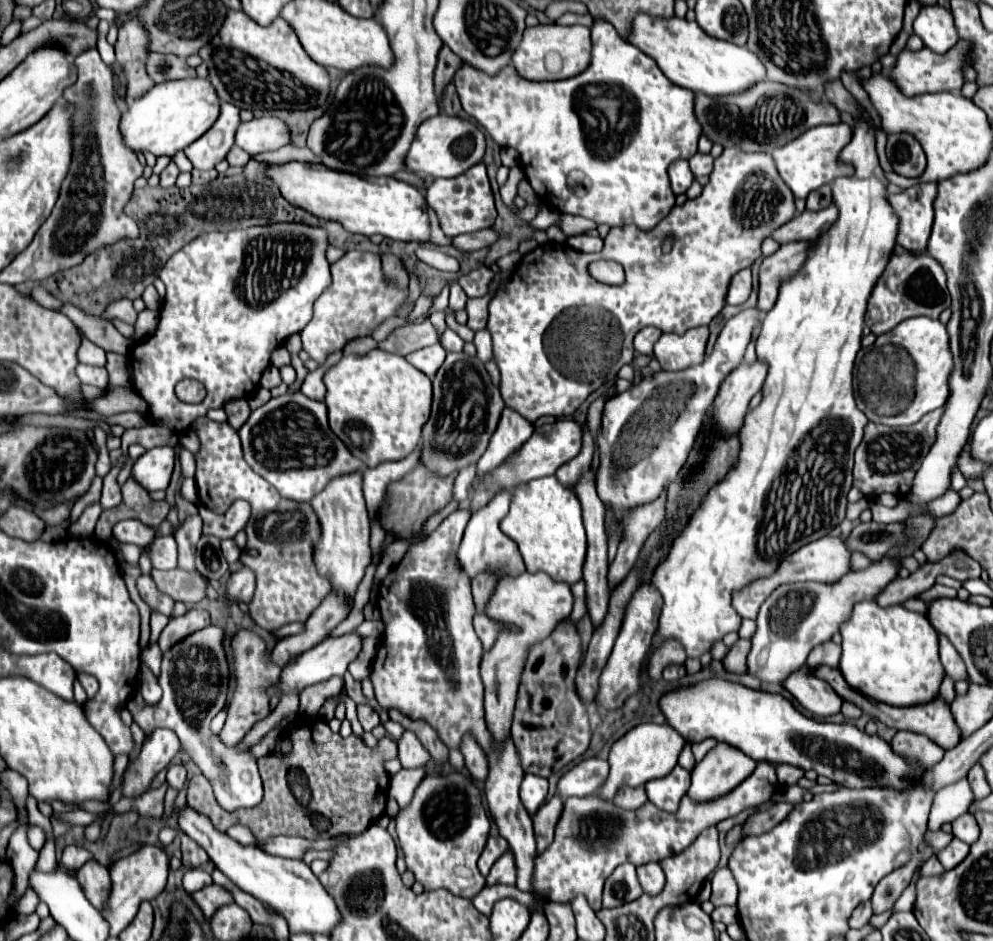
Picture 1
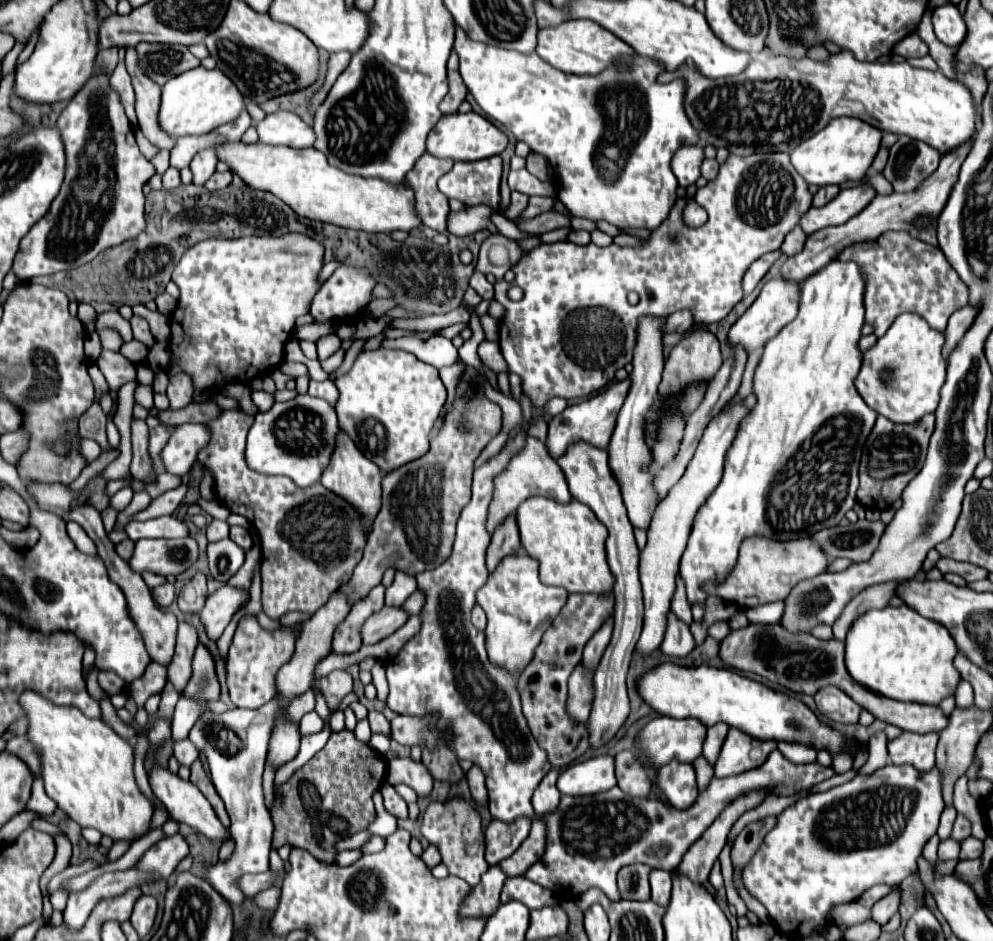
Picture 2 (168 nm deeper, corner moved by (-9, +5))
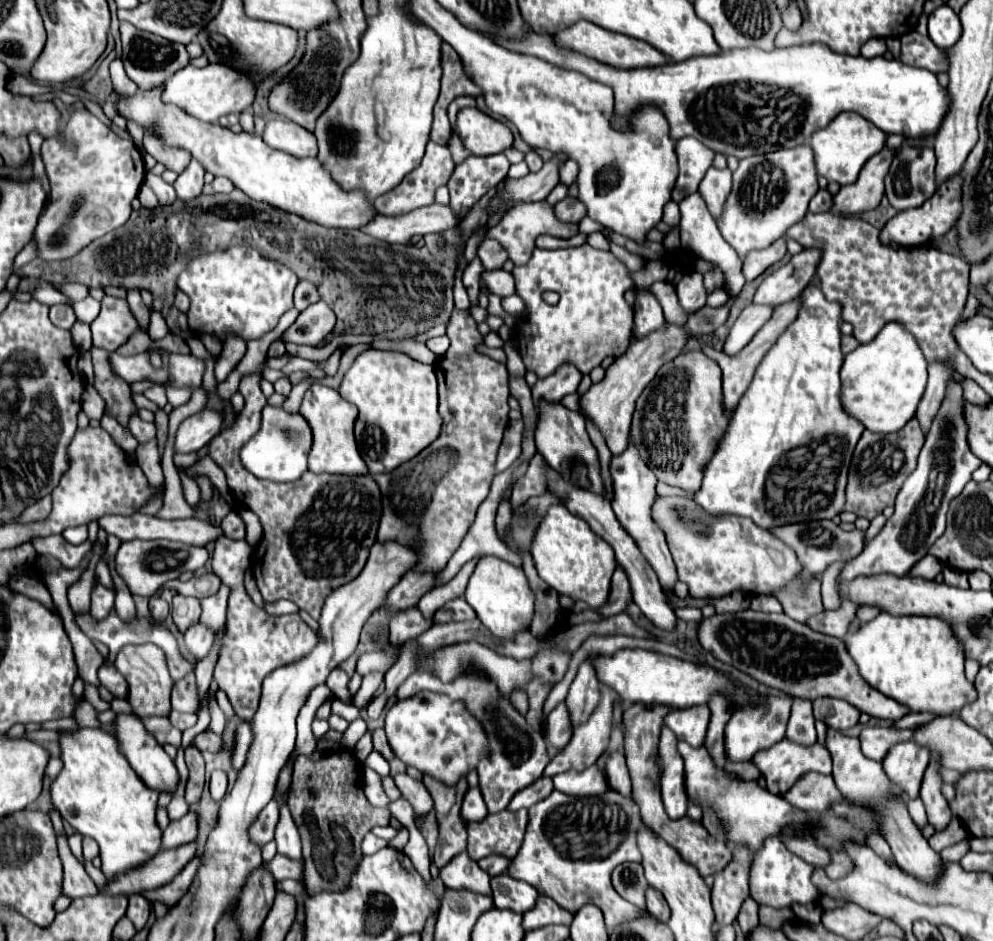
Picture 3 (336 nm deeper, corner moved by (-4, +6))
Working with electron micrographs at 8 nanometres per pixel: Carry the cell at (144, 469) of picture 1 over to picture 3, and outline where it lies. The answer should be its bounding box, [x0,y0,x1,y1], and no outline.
[174,411,224,453]

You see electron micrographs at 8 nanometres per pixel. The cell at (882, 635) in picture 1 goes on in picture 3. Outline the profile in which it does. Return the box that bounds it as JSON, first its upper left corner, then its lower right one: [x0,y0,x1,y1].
[846,611,976,715]

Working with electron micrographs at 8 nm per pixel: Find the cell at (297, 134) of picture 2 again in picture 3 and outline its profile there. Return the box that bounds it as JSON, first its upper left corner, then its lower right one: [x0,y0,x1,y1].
[262,119,316,157]

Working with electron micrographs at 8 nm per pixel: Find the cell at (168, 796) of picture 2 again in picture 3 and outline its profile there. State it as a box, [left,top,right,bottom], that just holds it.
[116,715,180,795]

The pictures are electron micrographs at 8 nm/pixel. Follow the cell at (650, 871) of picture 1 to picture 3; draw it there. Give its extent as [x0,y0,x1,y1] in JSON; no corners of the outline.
[646,885,670,921]

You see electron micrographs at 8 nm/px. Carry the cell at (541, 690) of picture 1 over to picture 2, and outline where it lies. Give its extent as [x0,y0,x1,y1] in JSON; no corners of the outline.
[517,594,615,766]

